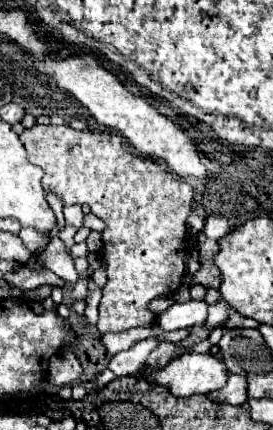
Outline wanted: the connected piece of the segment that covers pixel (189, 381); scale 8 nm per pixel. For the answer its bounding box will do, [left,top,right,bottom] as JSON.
[144,352,228,396]

